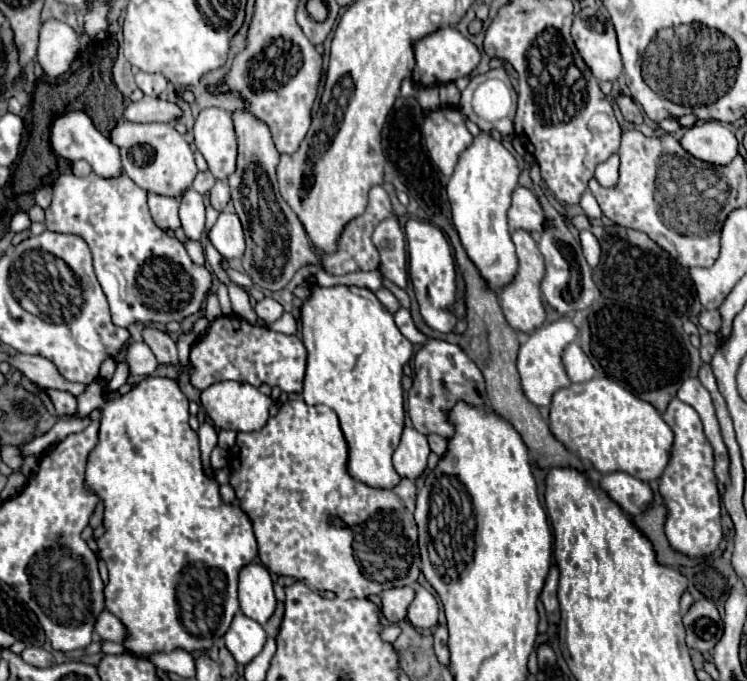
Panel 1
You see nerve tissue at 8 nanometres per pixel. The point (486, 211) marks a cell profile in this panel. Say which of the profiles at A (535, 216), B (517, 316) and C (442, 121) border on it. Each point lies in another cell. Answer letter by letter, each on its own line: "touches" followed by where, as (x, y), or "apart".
A: touches (509, 207)
B: touches (516, 259)
C: touches (458, 157)

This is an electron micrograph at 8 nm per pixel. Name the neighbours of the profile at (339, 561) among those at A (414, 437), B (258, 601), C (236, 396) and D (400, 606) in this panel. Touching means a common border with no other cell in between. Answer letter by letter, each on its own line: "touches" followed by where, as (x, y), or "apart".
A: touches (407, 478)
B: touches (264, 566)
C: touches (257, 429)
D: touches (396, 587)

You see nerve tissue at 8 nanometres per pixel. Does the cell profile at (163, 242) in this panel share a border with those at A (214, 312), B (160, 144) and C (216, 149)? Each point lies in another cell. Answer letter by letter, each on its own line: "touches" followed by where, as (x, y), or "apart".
A: touches (205, 299)
B: touches (134, 181)
C: apart

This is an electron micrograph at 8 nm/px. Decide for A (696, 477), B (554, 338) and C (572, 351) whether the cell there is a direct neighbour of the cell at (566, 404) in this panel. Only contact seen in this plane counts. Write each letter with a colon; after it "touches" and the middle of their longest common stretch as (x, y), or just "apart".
A: touches (672, 444)
B: touches (557, 391)
C: touches (583, 381)

